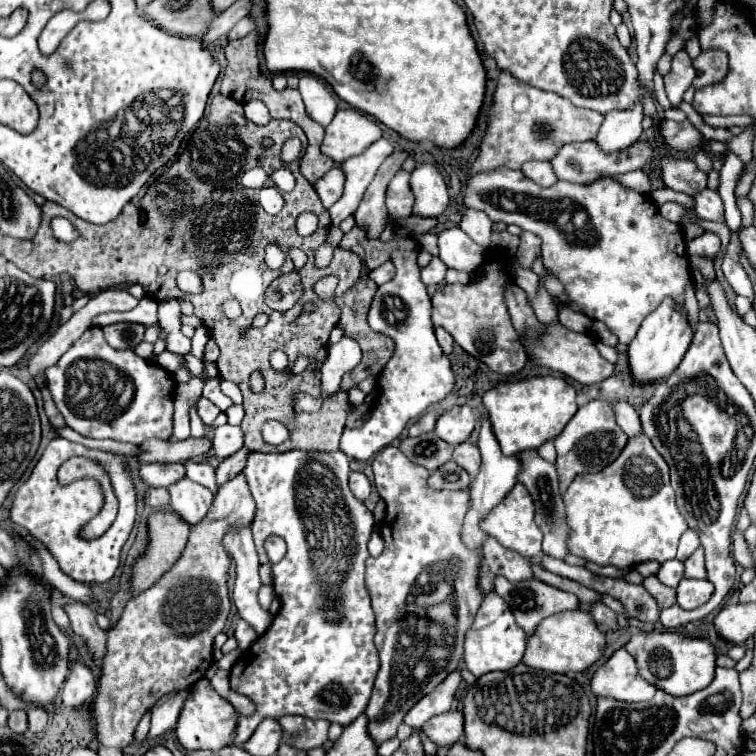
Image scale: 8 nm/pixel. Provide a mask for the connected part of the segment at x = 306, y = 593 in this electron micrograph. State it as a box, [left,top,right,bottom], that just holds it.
[229,450,379,746]

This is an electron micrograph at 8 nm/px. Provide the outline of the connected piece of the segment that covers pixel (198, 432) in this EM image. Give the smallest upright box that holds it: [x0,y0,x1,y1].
[191,408,207,438]

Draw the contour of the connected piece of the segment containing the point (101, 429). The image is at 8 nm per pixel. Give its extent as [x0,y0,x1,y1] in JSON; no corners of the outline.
[47,326,173,444]

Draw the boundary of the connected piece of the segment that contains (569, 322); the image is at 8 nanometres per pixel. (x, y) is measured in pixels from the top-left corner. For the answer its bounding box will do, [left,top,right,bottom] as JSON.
[558,308,592,332]

